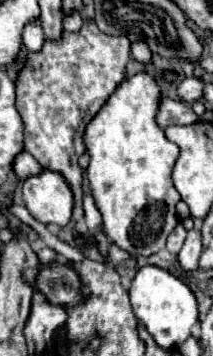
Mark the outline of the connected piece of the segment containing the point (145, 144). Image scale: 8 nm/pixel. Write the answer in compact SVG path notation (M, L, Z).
M140 71L116 87L84 131L84 145L90 155L86 175L104 219L104 233L134 257L158 253L178 225L176 203L180 195L170 175L180 147L166 139L164 129L156 123L160 99L158 79Z

